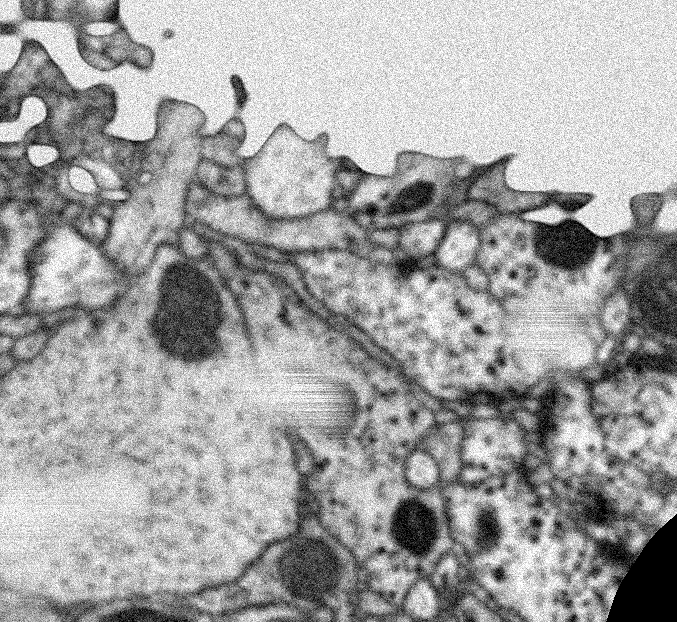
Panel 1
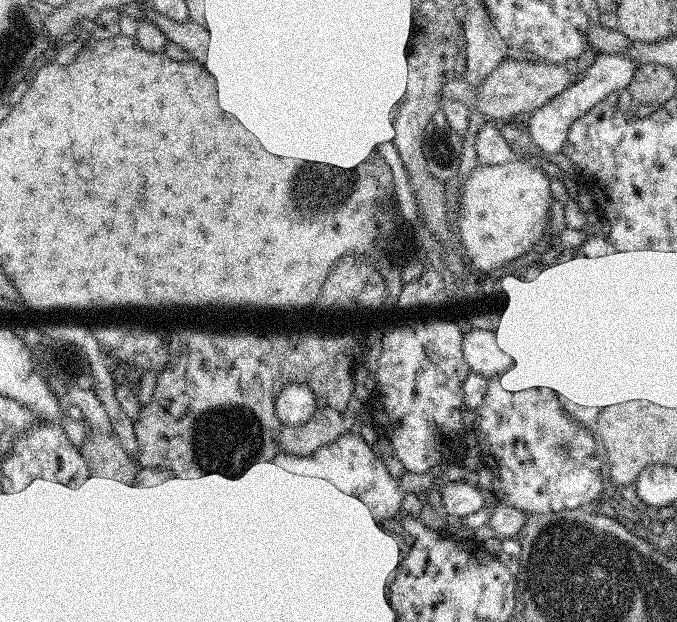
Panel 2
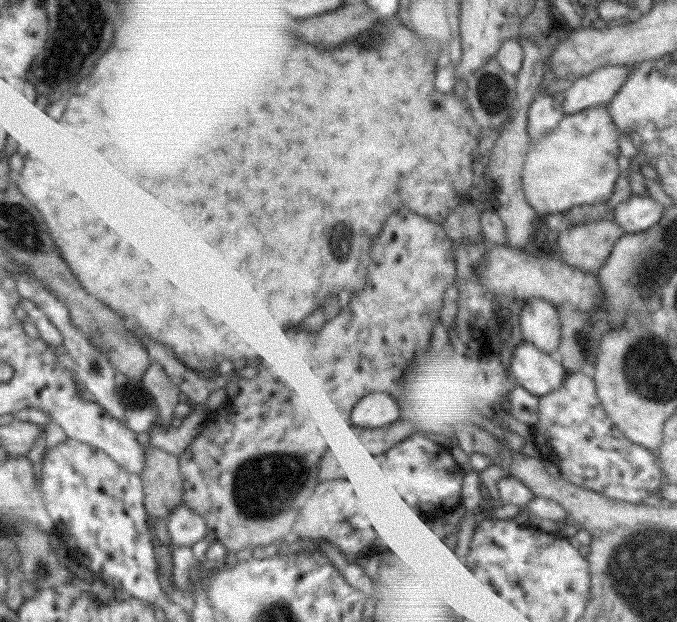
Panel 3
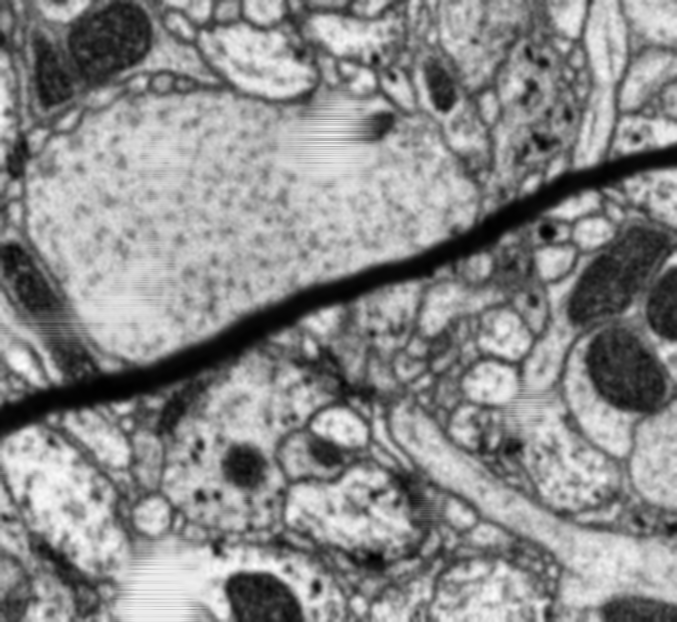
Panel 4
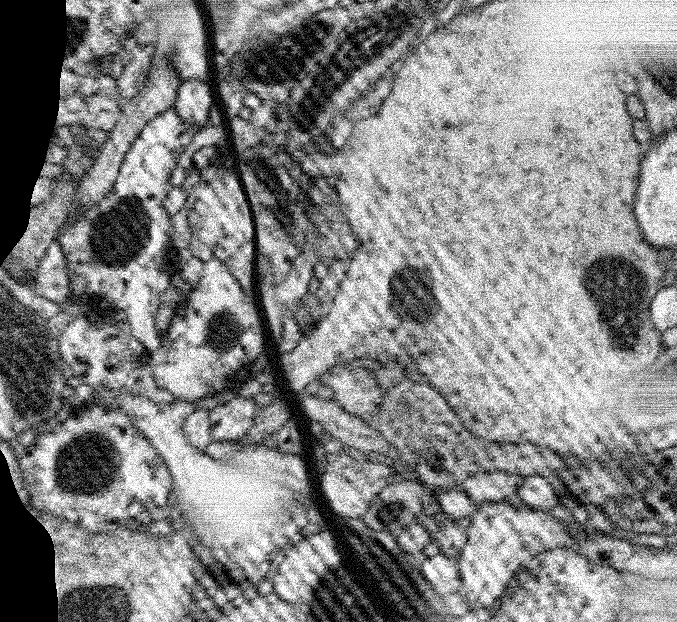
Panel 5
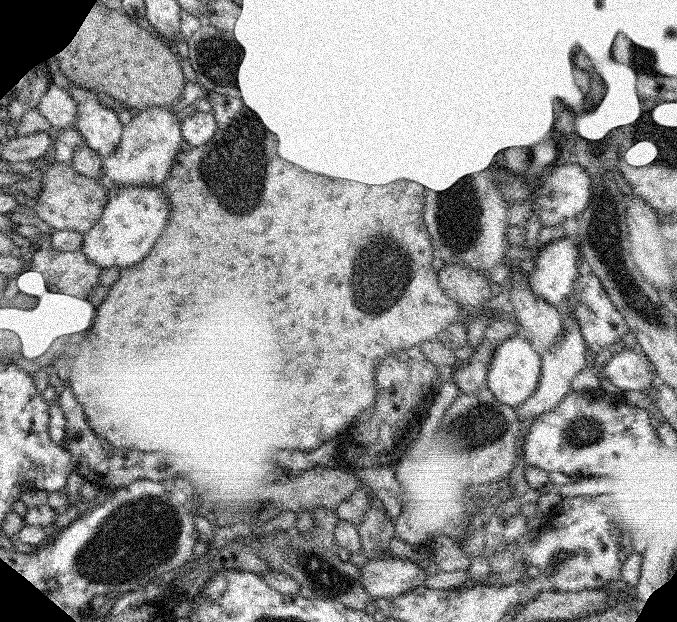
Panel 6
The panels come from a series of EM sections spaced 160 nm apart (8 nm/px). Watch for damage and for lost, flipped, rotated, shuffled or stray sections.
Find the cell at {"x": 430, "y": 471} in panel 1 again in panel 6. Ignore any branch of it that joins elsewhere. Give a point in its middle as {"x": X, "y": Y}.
{"x": 516, "y": 372}

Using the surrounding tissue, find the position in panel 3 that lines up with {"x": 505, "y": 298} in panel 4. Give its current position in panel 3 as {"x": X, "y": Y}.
{"x": 540, "y": 283}

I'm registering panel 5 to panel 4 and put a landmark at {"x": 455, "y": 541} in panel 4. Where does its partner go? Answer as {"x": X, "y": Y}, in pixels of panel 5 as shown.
{"x": 192, "y": 419}

